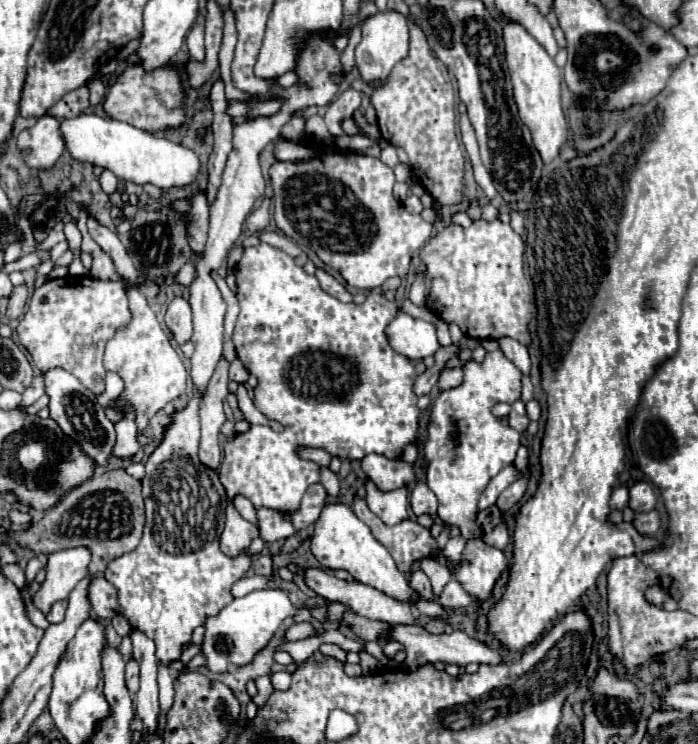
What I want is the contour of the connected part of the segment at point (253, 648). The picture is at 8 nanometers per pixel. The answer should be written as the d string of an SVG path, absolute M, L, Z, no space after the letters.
M264 588L264 590L254 590L246 594L244 598L234 598L226 608L220 610L218 616L208 618L204 628L204 642L202 642L202 652L206 656L206 666L212 672L226 672L226 666L232 662L236 666L252 662L254 654L262 650L274 632L280 628L284 618L294 616L296 622L310 622L317 634L323 634L325 629L322 623L314 618L309 610L305 608L294 608L288 594L280 588Z

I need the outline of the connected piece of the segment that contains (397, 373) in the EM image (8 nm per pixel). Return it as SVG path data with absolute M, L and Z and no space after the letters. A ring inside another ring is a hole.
M258 244L258 246L246 248L244 256L240 258L240 262L234 268L234 274L236 274L236 282L238 282L238 294L236 296L238 296L238 302L240 302L240 314L238 314L236 328L234 328L234 334L232 334L236 356L242 360L246 370L258 378L258 386L254 388L254 404L256 404L256 408L262 410L262 414L268 420L278 422L282 426L282 430L276 432L270 426L250 426L242 434L234 434L234 436L226 436L224 438L224 460L222 460L222 466L220 466L220 482L222 482L224 490L226 490L228 506L226 506L226 528L224 528L222 536L220 536L220 550L224 554L228 554L228 556L242 554L250 546L250 542L259 537L257 526L252 526L250 522L244 520L238 514L238 510L234 508L234 504L232 504L232 500L238 494L246 496L254 506L264 506L264 508L288 514L288 512L296 512L296 508L300 508L300 500L302 500L304 492L308 490L308 486L314 484L314 482L320 482L320 468L314 462L298 458L298 454L296 454L296 446L298 444L312 446L312 448L322 448L322 450L330 452L332 456L338 456L338 458L344 458L344 460L362 460L368 454L382 454L382 456L388 456L390 460L400 460L404 448L420 438L420 422L418 422L420 420L420 408L418 408L418 396L414 394L414 382L416 382L418 374L414 370L414 364L406 356L392 352L392 348L390 348L390 344L386 340L386 334L384 334L384 328L390 324L390 320L398 312L398 304L394 300L388 300L380 292L370 292L364 304L354 304L354 302L344 304L344 302L336 300L334 296L328 296L320 288L316 276L310 276L310 274L304 272L302 266L296 266L292 256L288 256L284 250L268 246L268 244Z

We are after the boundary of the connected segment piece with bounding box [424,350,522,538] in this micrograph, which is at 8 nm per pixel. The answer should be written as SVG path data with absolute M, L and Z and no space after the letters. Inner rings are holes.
M502 350L488 352L482 364L470 360L464 366L464 384L444 390L434 402L432 422L424 444L424 454L428 454L426 480L438 498L438 518L444 524L458 526L464 538L478 538L482 534L480 524L476 524L478 498L490 480L514 462L516 450L520 448L522 434L518 430L514 432L492 414L494 404L514 404L520 398L520 378L522 372L504 358ZM452 420L460 428L454 440L450 440Z

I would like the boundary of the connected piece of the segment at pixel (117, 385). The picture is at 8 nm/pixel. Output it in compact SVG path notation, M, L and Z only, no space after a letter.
M108 372L105 380L105 392L97 397L98 404L103 407L108 405L110 400L113 400L118 397L124 390L124 383L121 380L120 376L115 372Z

